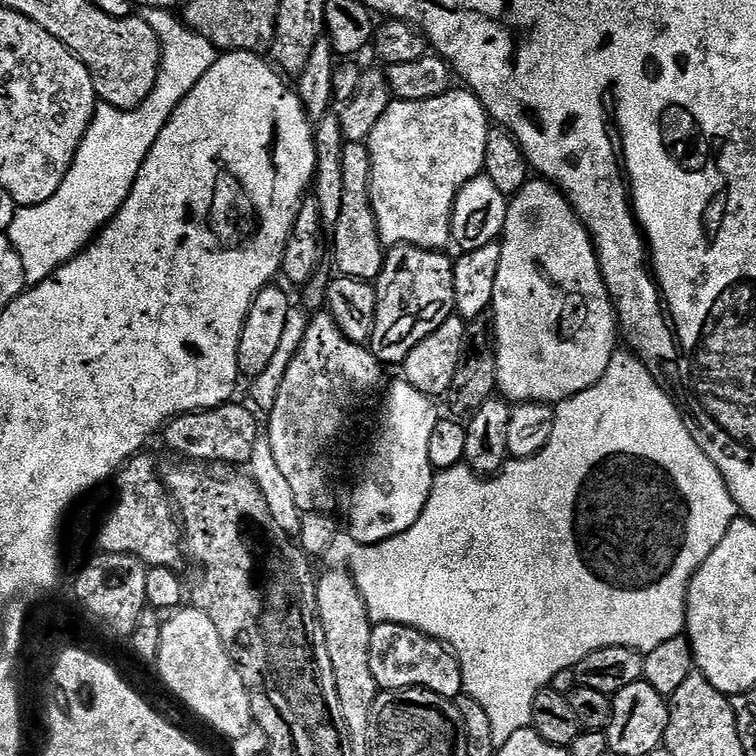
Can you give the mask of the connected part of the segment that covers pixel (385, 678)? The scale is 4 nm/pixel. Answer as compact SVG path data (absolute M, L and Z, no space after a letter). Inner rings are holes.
M377 624L373 627L370 634L370 674L374 674L377 689L386 692L397 692L403 688L425 688L449 702L455 701L464 692L462 670L456 653L441 640L435 640L405 624Z

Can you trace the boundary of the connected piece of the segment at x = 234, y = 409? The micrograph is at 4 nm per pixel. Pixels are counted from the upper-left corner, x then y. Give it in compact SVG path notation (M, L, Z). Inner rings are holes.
M236 403L219 404L217 408L205 408L202 412L185 412L169 420L162 429L165 446L185 456L188 462L203 462L208 466L247 465L254 454L254 446L262 438L262 424L256 421L257 413L251 407L243 408Z

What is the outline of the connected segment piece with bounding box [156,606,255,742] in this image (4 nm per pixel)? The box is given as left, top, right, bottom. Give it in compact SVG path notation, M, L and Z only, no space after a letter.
M184 606L171 613L164 621L161 630L159 654L156 668L167 688L183 704L206 723L210 724L218 733L229 741L248 732L253 726L255 716L250 706L249 692L245 688L241 672L236 668L225 647L222 645L221 635L215 629L214 622L204 611L191 606Z

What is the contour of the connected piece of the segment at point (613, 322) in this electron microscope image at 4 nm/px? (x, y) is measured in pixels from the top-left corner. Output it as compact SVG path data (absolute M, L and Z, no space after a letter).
M532 178L517 196L508 201L508 213L506 214L506 226L504 235L499 241L502 250L502 262L498 262L498 278L494 282L494 298L490 309L494 331L494 347L496 350L496 386L499 395L509 402L516 404L550 404L559 405L561 400L569 400L571 396L582 394L590 386L594 386L606 374L610 366L610 358L617 351L616 336L618 340L618 321L616 319L616 305L612 302L612 296L604 281L604 275L600 269L600 259L596 256L596 246L592 237L588 235L588 229L576 216L572 203L565 198L563 192L554 184L549 184L543 178Z

